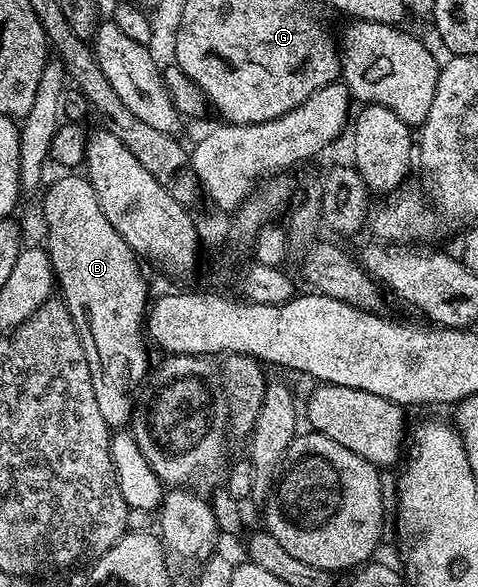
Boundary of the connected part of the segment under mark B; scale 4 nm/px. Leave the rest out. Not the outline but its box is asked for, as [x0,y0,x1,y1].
[42,173,152,429]

